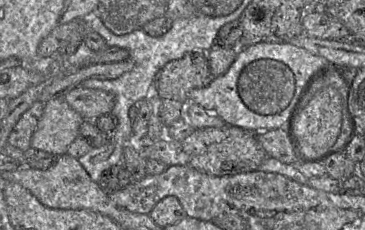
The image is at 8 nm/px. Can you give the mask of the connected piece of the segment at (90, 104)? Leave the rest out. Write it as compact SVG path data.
M83 87L72 89L64 99L86 121L94 121L102 115L111 114L115 105L115 98L111 93Z

